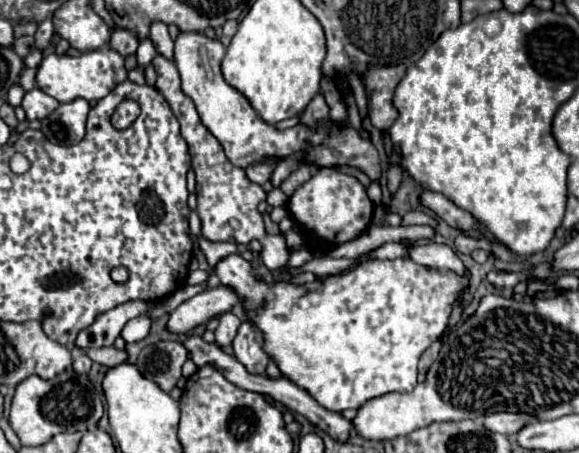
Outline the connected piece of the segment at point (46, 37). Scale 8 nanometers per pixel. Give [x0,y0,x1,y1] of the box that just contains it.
[33,19,55,51]

